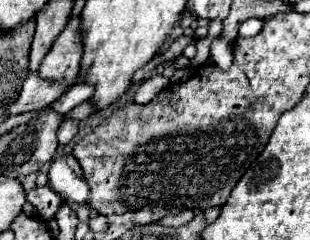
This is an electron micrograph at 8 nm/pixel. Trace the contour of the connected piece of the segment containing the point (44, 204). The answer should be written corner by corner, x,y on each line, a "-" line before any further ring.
48,185
46,187
34,187
34,189
26,191
26,201
32,203
38,211
38,217
42,217
46,221
54,219
56,211
62,203
62,199

